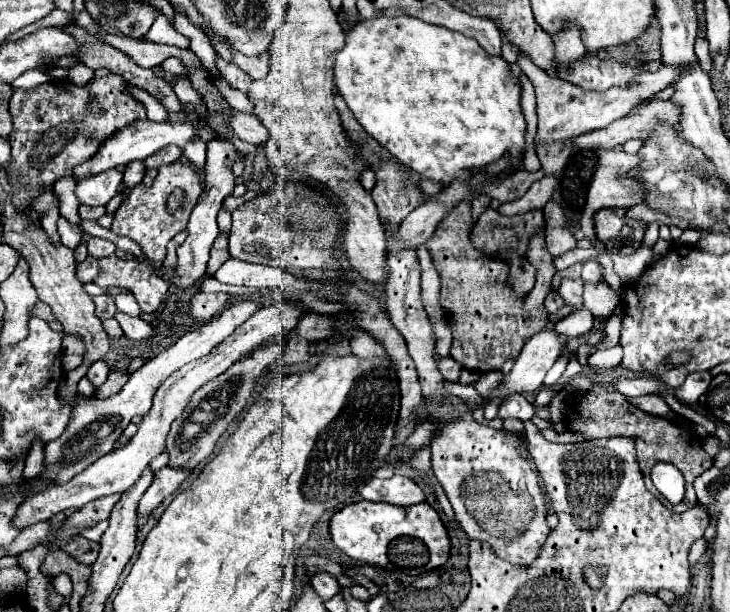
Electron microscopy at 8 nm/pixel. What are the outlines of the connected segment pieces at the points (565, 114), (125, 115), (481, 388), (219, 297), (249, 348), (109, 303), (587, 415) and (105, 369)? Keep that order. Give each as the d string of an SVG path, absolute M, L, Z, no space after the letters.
M519 56L519 68L529 76L529 80L535 86L537 116L539 116L537 136L551 140L575 138L579 134L609 126L615 118L623 118L623 114L629 114L635 106L653 100L661 90L673 86L683 74L689 72L687 66L673 66L661 62L655 70L643 70L641 74L631 78L627 86L613 86L605 92L593 92L593 90L579 90L579 86L571 86L569 82L549 76L545 70L535 66L527 56Z
M109 74L99 80L93 78L91 82L87 82L87 86L73 86L71 82L61 80L55 84L45 82L41 86L29 88L29 90L17 88L11 94L9 110L11 110L11 118L13 118L13 132L9 136L11 162L9 162L7 176L9 176L9 184L11 184L11 202L13 202L17 214L25 214L27 210L31 210L31 206L41 196L41 192L53 190L53 184L59 178L71 176L71 170L79 162L85 162L87 158L91 158L91 154L95 154L95 150L99 150L99 146L113 132L121 130L123 126L131 124L133 120L147 118L145 106L129 94L127 82L119 74Z
M493 370L493 372L483 374L483 376L479 378L479 382L475 384L475 390L477 390L481 396L483 396L483 394L487 394L487 390L493 390L493 388L497 386L499 376L501 376L501 372L499 372L499 370Z
M195 294L191 304L191 316L195 318L197 324L207 322L211 316L219 314L223 306L227 306L229 296L227 294Z
M275 302L271 306L265 306L263 310L255 312L243 326L239 326L239 330L235 330L235 334L231 334L231 338L227 338L223 344L219 344L209 356L199 358L195 362L185 364L183 368L179 368L177 372L171 374L171 378L167 378L155 392L153 396L153 406L149 410L149 414L143 416L143 422L139 424L139 432L131 438L129 444L125 444L123 448L101 456L97 462L93 462L89 468L85 468L83 472L75 474L67 484L49 488L45 492L39 492L31 498L27 498L15 512L11 524L17 530L23 530L27 526L33 526L37 522L49 520L51 516L55 516L57 512L65 512L67 508L81 508L91 500L115 494L115 492L123 492L127 490L143 472L143 468L165 448L165 438L169 434L171 422L183 412L183 408L187 406L191 394L195 390L199 390L199 386L203 386L205 382L209 382L211 378L223 374L229 366L233 366L235 362L239 362L243 356L247 356L249 352L253 352L255 348L263 346L269 338L275 338L279 334L291 332L293 328L297 328L299 318L303 316L303 308L299 308L295 302Z
M95 296L93 302L95 302L95 312L97 312L97 316L101 320L113 318L113 314L117 312L117 308L115 308L115 304L113 304L113 300L109 296Z
M593 386L593 392L589 392L585 398L575 400L575 404L569 408L569 412L565 414L565 424L569 424L569 428L573 432L583 434L585 440L595 440L595 438L613 438L613 436L627 436L635 440L635 450L637 450L637 460L641 466L641 474L645 478L645 486L649 492L659 494L649 478L651 468L657 462L667 462L673 464L685 478L687 486L685 486L685 496L683 502L679 504L671 504L663 498L663 504L673 510L673 512L683 512L689 510L691 506L697 504L697 496L693 490L693 480L703 474L707 468L713 466L713 458L703 450L703 442L699 438L697 432L689 430L689 428L681 428L677 424L671 424L659 416L647 414L641 408L629 404L625 400L623 394L619 394L617 390L613 390L611 386Z
M103 360L95 362L95 364L89 368L89 372L87 372L87 378L89 378L89 382L93 384L93 388L99 388L101 384L105 384L107 376L109 376L109 366L107 366Z

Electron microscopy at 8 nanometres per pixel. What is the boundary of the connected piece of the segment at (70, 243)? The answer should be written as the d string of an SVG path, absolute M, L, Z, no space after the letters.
M62 216L57 221L57 230L63 245L74 250L80 244L82 239L81 229Z

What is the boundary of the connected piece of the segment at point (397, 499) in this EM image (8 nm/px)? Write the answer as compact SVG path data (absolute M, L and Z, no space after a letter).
M395 474L391 478L371 478L361 488L361 498L369 502L389 502L395 506L413 506L425 502L423 490L407 476Z

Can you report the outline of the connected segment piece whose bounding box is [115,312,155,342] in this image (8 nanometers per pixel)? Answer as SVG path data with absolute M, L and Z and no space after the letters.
M117 312L115 316L117 316L115 320L119 322L119 326L125 332L125 338L129 338L133 342L145 342L145 340L155 338L155 330L149 324L145 324L141 318L131 318L131 316L121 314L121 312Z

